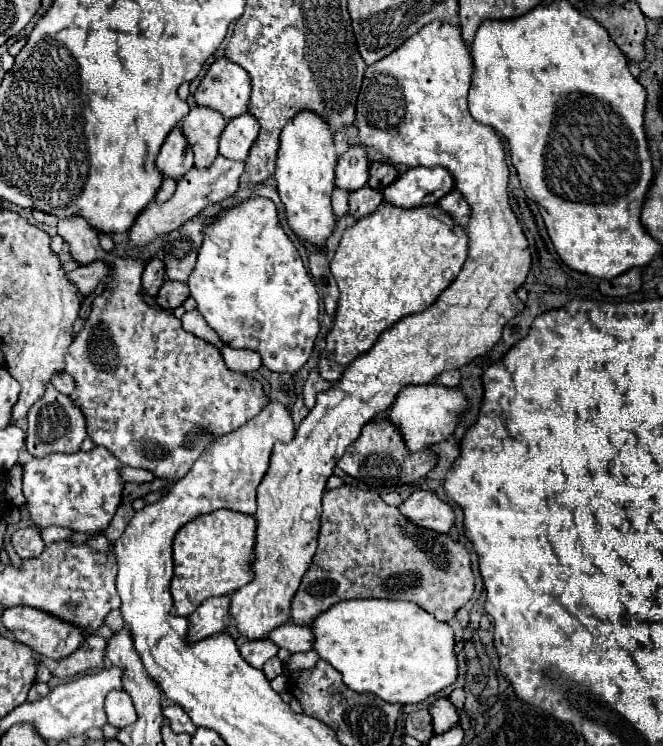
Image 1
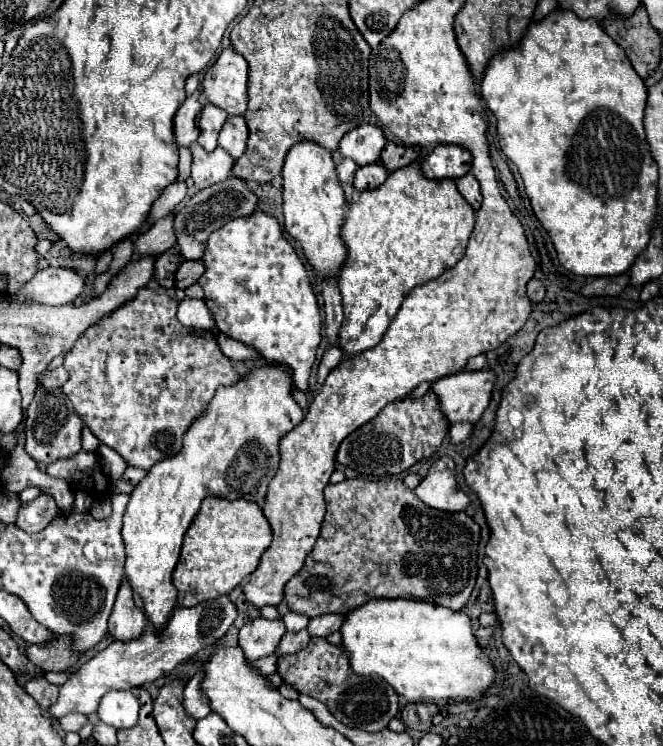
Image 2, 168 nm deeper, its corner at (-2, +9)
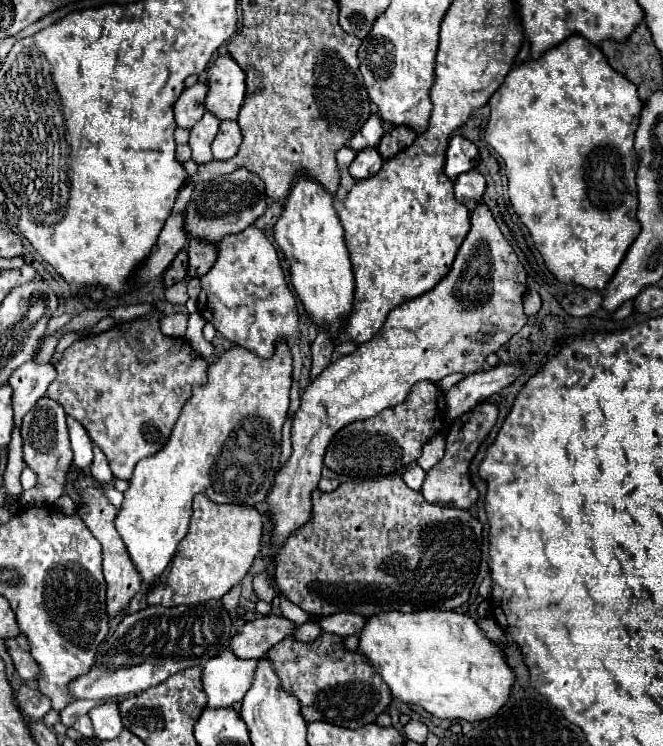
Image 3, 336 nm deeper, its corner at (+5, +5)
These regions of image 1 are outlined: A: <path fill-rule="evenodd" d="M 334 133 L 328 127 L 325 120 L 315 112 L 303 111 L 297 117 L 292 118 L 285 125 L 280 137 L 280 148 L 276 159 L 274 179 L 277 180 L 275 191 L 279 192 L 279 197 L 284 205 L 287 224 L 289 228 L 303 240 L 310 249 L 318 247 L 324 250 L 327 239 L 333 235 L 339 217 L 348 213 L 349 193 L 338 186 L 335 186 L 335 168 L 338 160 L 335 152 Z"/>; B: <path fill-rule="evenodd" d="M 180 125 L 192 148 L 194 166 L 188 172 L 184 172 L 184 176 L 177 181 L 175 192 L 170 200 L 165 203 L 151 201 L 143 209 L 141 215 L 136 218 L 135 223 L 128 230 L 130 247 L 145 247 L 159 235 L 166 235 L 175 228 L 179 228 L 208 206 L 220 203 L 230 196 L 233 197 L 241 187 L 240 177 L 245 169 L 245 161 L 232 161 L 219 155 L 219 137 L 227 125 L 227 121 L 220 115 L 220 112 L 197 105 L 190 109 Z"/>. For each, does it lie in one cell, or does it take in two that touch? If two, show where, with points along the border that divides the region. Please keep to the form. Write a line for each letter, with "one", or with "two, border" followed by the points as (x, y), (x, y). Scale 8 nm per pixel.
A: two, border (335, 186), (331, 192), (330, 199), (333, 212), (338, 217)
B: two, border (218, 154), (206, 167), (194, 166)

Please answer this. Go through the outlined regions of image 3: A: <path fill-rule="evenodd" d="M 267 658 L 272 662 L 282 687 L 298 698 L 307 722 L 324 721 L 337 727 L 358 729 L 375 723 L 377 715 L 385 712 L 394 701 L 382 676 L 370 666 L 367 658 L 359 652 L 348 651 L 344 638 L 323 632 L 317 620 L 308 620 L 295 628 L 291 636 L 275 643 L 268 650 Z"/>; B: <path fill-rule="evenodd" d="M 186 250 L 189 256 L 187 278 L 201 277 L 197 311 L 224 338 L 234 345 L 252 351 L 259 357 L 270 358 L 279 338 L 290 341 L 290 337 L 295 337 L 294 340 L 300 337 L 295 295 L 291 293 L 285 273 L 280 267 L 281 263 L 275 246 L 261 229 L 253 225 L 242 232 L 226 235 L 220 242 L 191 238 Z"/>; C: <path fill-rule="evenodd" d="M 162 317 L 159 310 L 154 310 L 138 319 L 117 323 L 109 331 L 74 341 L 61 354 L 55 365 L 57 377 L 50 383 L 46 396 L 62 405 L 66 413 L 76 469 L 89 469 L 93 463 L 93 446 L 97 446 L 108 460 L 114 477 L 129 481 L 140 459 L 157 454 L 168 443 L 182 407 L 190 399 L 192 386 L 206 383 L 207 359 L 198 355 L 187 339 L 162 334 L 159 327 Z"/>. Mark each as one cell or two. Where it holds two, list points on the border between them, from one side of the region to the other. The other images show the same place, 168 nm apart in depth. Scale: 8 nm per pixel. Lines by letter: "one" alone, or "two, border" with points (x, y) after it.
A: two, border (323, 633), (310, 641), (298, 641), (291, 636)
B: two, border (217, 242), (217, 257), (213, 265), (202, 277)
C: two, border (67, 416), (72, 416), (81, 425), (93, 445)

